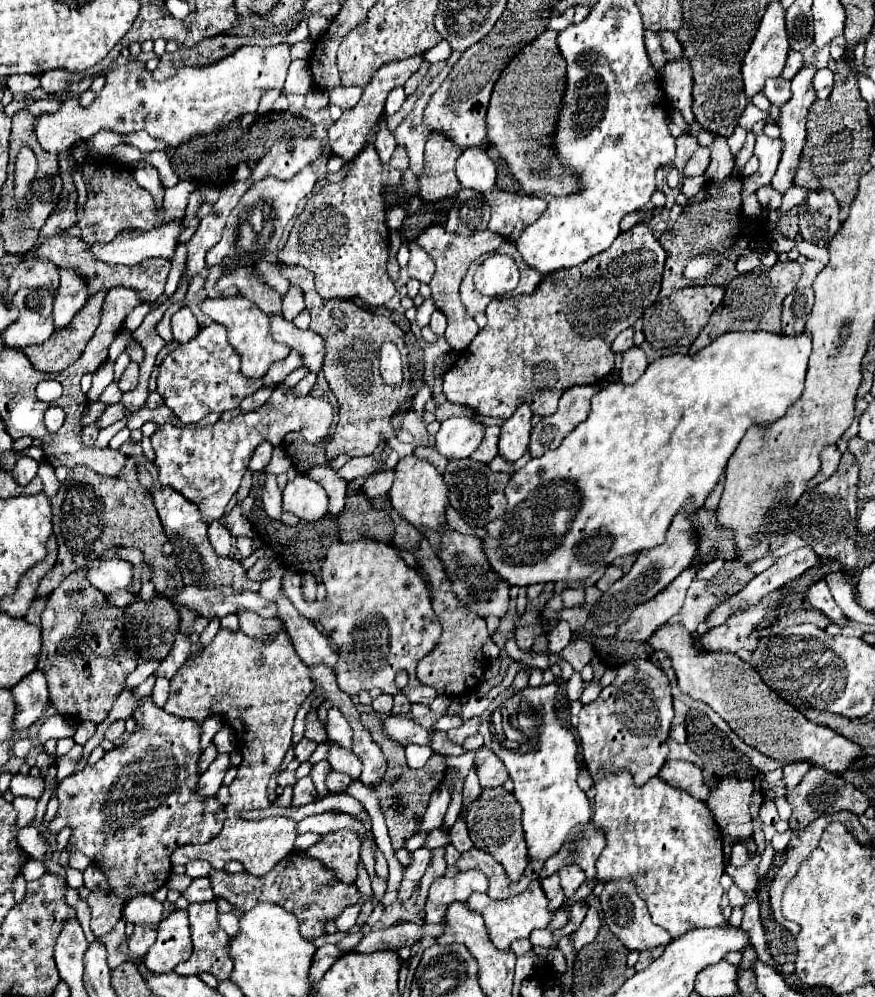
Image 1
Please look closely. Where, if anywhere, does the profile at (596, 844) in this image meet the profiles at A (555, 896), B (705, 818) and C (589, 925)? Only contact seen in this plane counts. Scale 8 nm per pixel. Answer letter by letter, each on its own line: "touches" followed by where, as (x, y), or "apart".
A: touches (549, 874)
B: touches (603, 847)
C: apart

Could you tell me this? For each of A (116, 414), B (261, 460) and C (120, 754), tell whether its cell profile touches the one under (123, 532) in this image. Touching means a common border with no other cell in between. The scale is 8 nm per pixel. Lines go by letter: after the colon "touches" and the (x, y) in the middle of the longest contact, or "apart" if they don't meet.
A: apart
B: apart
C: apart

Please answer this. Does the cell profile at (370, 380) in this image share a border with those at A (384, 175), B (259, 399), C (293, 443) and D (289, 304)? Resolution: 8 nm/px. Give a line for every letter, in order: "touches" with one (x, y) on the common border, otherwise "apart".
A: touches (314, 282)
B: apart
C: touches (326, 452)
D: touches (302, 291)

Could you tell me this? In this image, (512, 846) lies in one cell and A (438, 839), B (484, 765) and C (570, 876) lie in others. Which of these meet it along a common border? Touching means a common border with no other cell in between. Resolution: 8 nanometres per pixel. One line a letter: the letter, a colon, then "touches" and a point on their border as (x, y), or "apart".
A: apart
B: touches (492, 787)
C: apart

